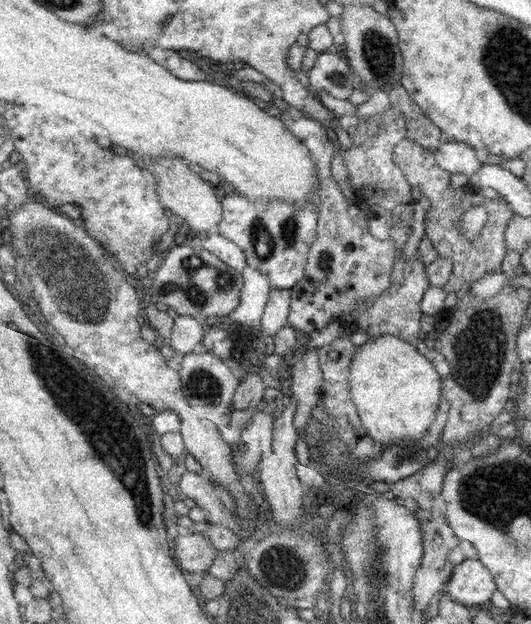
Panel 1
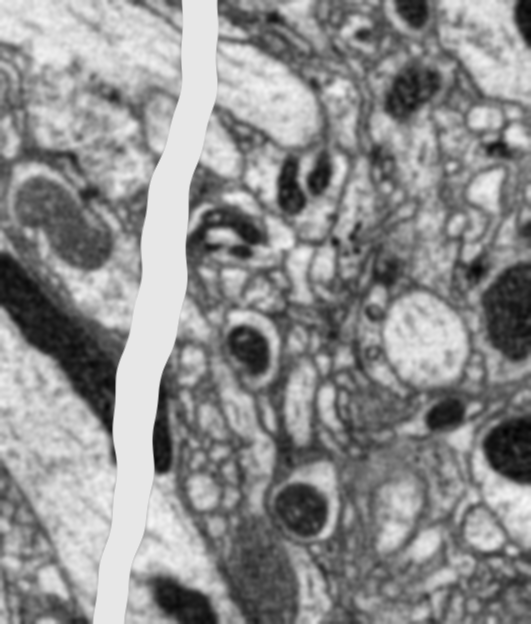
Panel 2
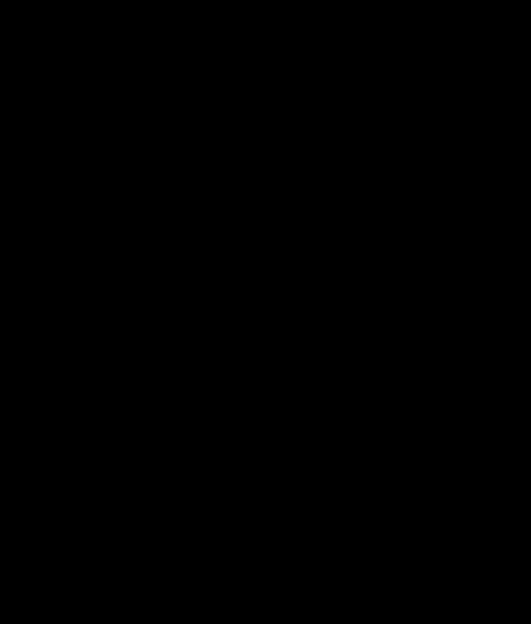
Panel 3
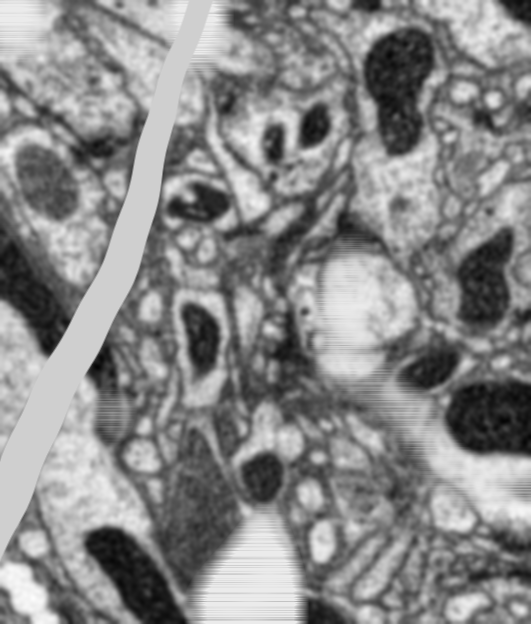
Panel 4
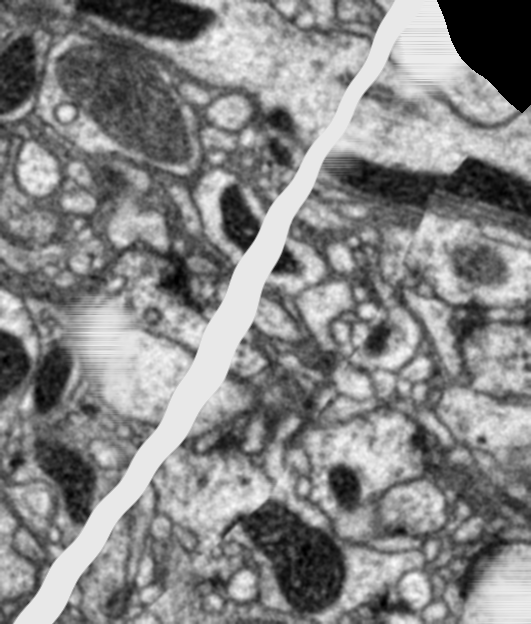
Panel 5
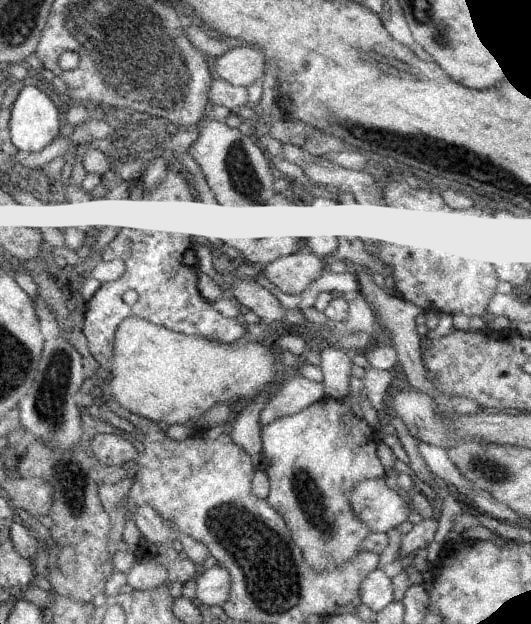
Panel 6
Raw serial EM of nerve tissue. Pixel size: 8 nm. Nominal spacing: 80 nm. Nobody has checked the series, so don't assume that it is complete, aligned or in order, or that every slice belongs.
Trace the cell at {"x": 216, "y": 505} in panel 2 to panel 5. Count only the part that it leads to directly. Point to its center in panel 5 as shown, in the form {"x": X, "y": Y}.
{"x": 233, "y": 112}

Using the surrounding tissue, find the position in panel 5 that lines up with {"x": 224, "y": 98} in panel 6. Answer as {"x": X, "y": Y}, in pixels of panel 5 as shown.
{"x": 219, "y": 142}

